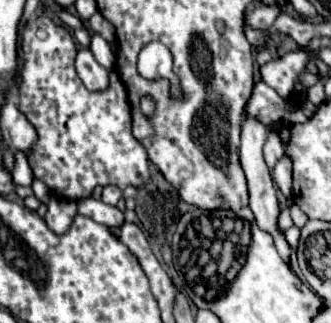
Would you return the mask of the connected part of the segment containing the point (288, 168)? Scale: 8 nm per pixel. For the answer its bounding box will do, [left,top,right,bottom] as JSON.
[271,156,292,197]

